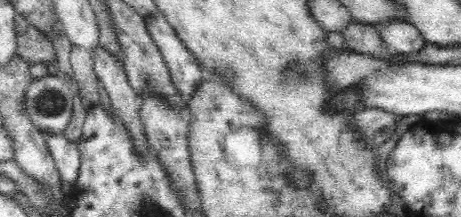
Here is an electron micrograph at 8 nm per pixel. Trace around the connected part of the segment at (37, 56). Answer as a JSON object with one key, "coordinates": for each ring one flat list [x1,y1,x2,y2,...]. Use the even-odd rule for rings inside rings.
{"coordinates":[[31,26,17,34,17,54,30,65,43,63,51,67,56,57,54,44,46,34]]}

